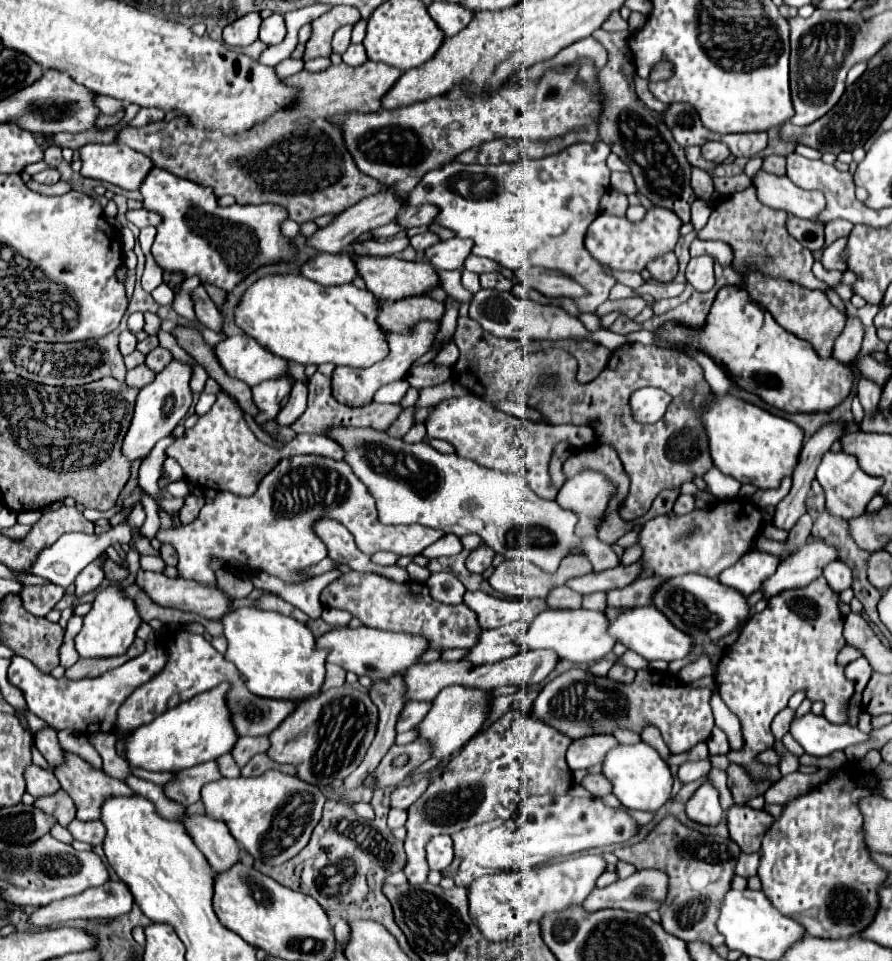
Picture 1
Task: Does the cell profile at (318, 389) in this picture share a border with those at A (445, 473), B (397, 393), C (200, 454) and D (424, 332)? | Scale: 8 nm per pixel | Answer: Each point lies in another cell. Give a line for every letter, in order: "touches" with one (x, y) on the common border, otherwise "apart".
A: touches (355, 428)
B: touches (384, 403)
C: touches (311, 433)
D: touches (344, 403)

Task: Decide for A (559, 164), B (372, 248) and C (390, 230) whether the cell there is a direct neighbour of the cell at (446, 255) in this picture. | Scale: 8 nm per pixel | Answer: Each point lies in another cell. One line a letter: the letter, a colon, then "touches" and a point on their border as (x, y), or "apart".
A: touches (467, 238)
B: apart
C: apart

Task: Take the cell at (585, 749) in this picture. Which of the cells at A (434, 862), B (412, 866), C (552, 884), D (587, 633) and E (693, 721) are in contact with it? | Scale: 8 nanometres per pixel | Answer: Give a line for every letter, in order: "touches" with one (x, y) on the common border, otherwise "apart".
A: apart
B: touches (565, 756)
C: apart
D: apart
E: touches (591, 735)

